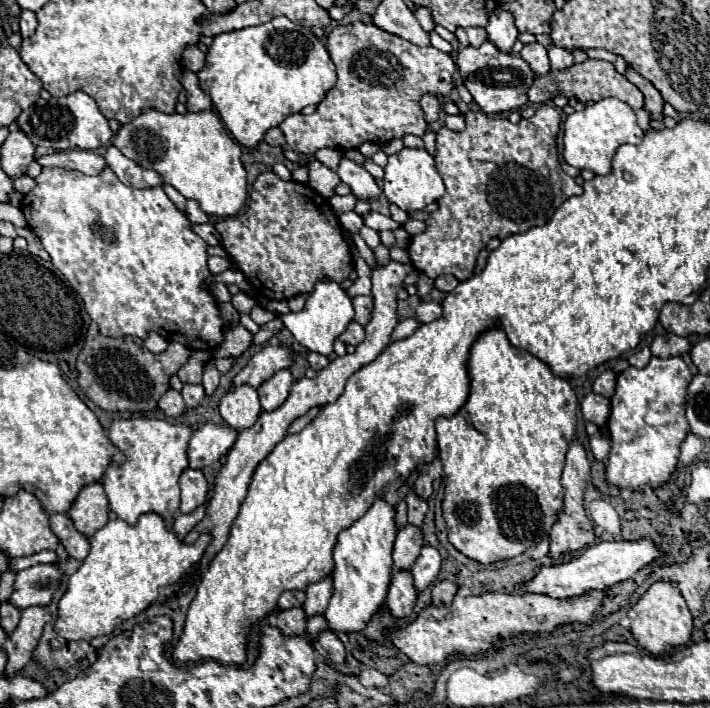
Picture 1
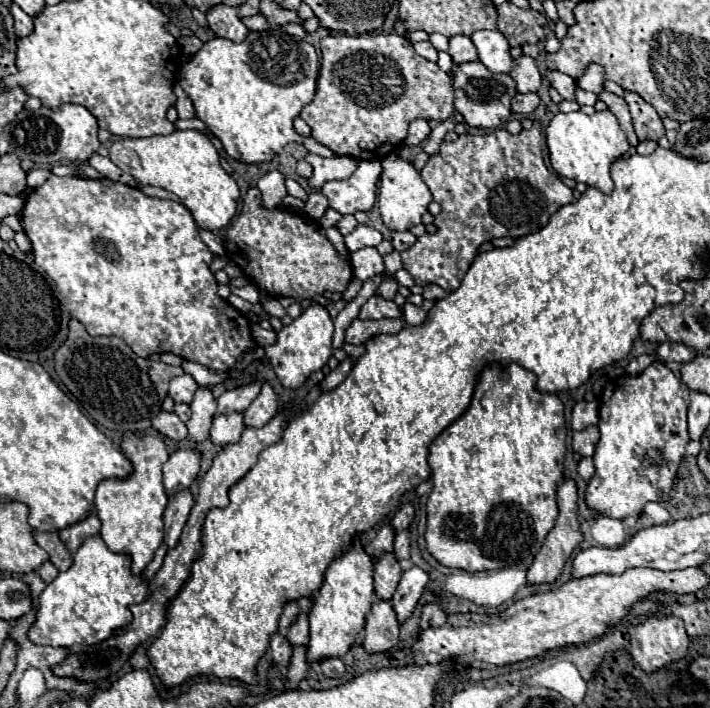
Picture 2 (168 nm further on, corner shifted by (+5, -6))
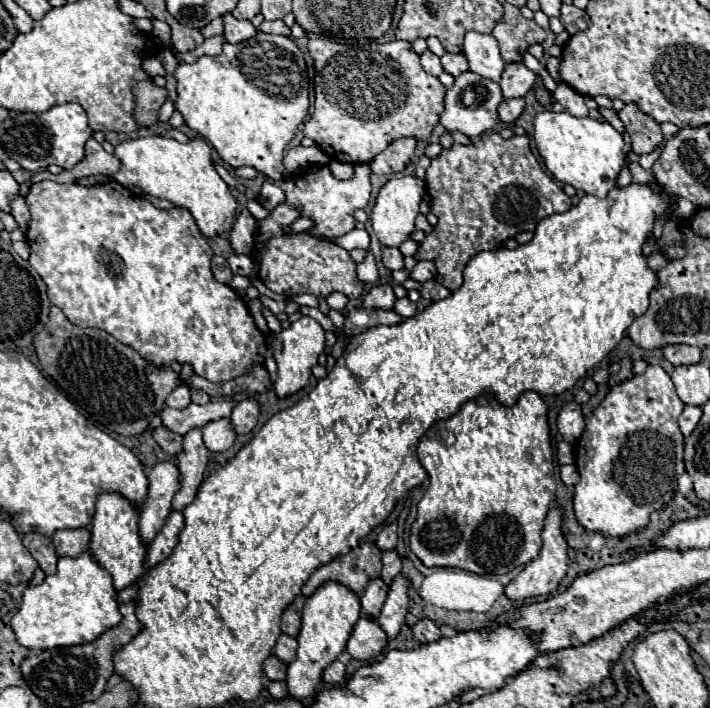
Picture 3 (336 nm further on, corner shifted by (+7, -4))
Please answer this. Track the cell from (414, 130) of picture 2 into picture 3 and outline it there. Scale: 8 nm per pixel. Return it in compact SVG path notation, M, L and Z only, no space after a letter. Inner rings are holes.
M411 137L393 141L381 155L377 155L377 157L369 163L371 173L375 173L375 175L401 173L401 171L407 167L407 163L411 161L413 151L415 151L415 145L417 145L417 141L411 139Z

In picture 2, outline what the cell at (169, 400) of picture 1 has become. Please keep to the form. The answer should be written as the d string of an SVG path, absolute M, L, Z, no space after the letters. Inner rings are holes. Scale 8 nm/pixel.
M161 411L161 413L153 419L153 427L155 427L161 435L171 437L171 439L175 439L175 441L187 437L187 427L185 427L185 423L179 419L179 415L177 415L175 411L171 411L171 413Z

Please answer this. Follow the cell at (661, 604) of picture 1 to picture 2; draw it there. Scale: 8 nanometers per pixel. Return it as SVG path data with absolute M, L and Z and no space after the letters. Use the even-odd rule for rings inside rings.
M651 615L647 621L629 627L629 643L629 653L641 669L655 671L685 657L689 635L683 629L683 619Z

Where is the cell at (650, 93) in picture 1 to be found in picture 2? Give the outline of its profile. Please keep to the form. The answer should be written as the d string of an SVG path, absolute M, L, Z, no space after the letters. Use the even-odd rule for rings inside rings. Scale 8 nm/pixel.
M625 91L623 99L629 103L633 127L635 127L639 141L645 141L645 139L657 141L659 137L665 135L665 129L663 129L663 123L659 119L657 111L647 101L643 101L643 97L639 97L633 91Z

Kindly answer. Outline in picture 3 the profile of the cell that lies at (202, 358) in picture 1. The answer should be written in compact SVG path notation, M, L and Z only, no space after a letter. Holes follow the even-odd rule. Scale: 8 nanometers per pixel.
M179 385L173 389L173 393L167 397L165 401L169 407L173 409L185 409L189 403L191 403L191 393L189 393L189 387L185 385Z

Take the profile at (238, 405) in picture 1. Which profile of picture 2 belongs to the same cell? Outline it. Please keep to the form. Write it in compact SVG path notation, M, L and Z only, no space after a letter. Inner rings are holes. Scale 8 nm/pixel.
M227 413L227 415L217 415L213 419L211 427L211 441L217 445L229 445L237 443L241 439L241 433L245 429L243 423L243 413Z

